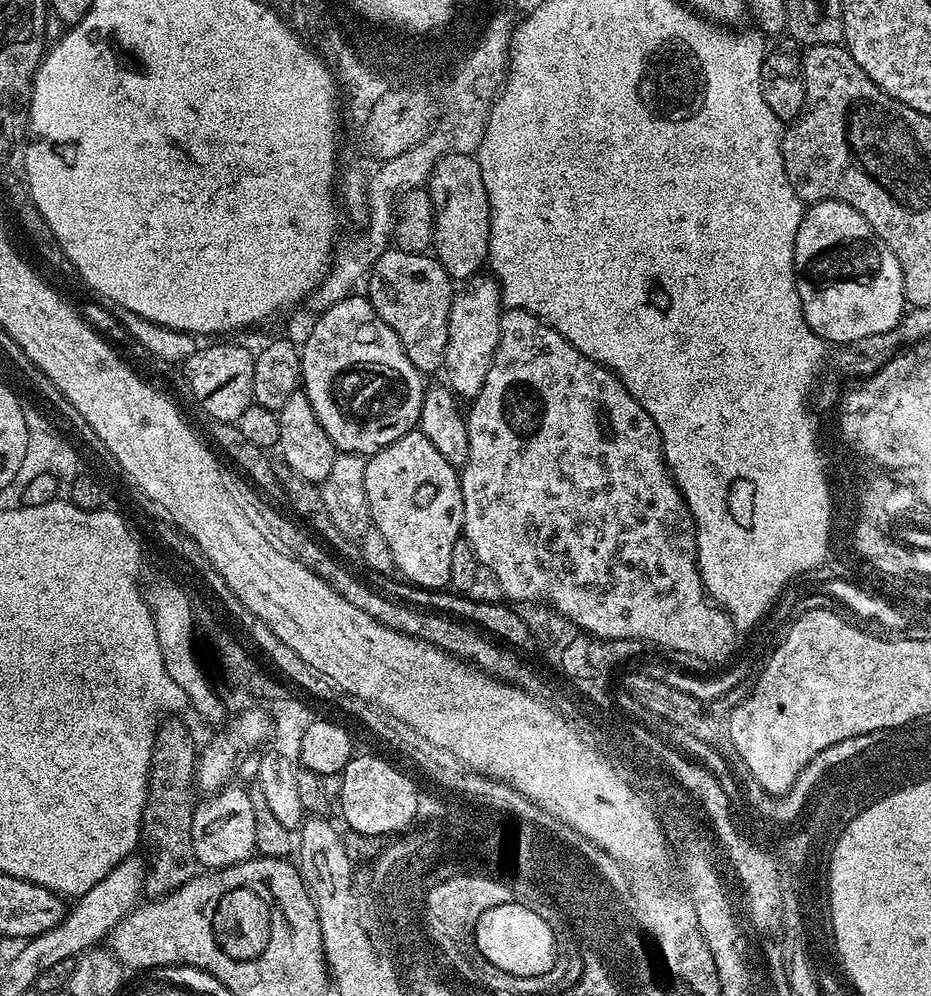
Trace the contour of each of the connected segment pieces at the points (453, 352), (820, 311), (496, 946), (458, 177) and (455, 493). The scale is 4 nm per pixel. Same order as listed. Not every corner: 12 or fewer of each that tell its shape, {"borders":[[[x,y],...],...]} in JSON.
{"borders":[[[495,279],[455,297],[447,383],[475,398],[500,341]],[[842,202],[805,211],[792,264],[836,346],[904,318],[898,258]],[[513,903],[482,914],[475,949],[499,971],[547,976],[551,926]],[[479,159],[428,176],[434,255],[453,281],[485,267],[490,202]],[[419,430],[367,457],[372,522],[396,572],[450,585],[457,469]]]}

